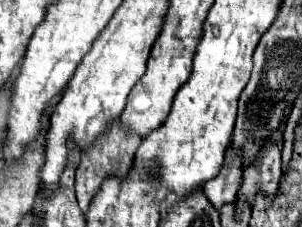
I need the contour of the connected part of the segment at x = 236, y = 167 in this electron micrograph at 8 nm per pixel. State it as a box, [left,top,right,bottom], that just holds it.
[204,148,242,210]

